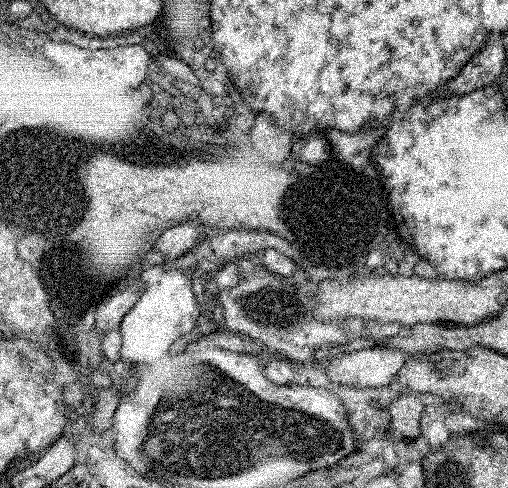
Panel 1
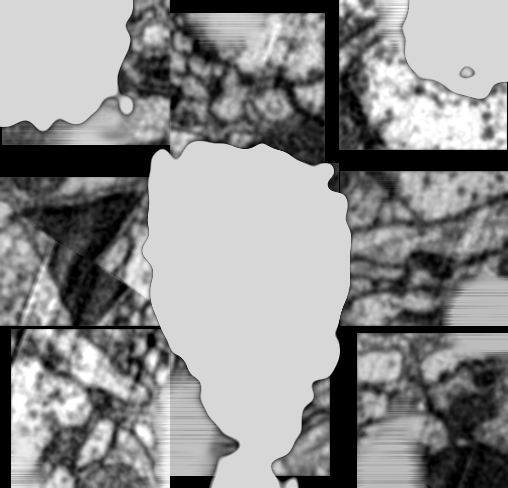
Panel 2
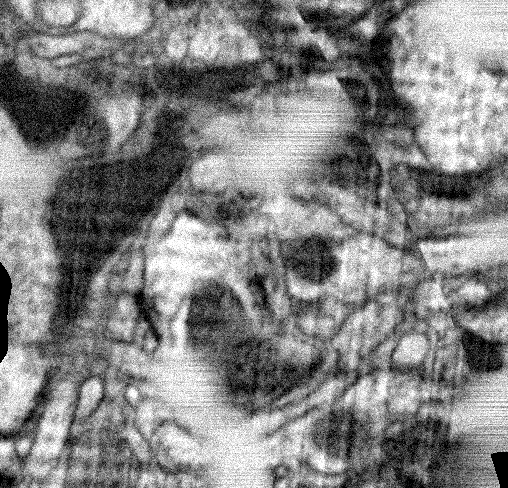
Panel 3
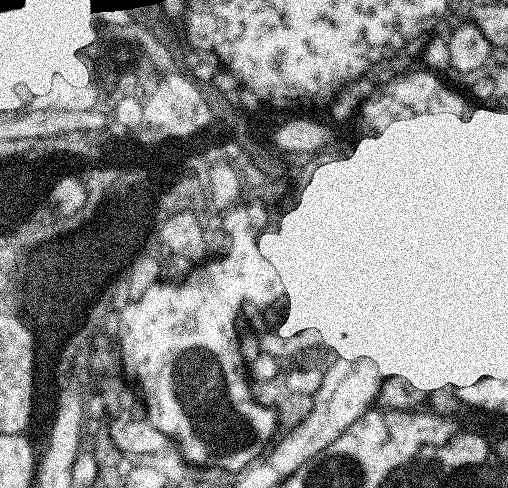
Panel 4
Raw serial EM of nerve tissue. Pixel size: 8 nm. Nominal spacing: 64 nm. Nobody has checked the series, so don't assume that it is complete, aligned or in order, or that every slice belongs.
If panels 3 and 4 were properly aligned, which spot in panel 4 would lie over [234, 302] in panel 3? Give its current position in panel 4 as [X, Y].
[215, 365]

